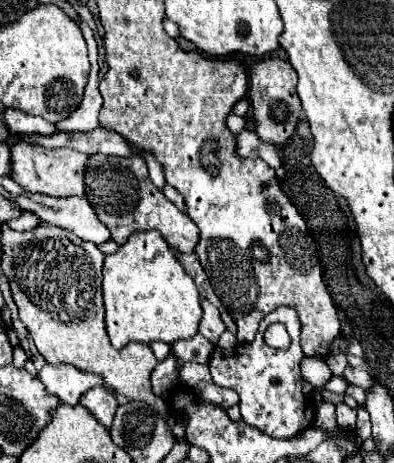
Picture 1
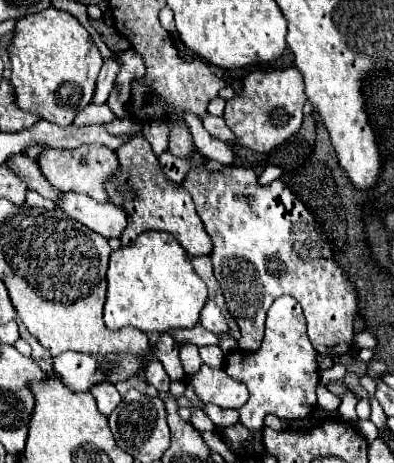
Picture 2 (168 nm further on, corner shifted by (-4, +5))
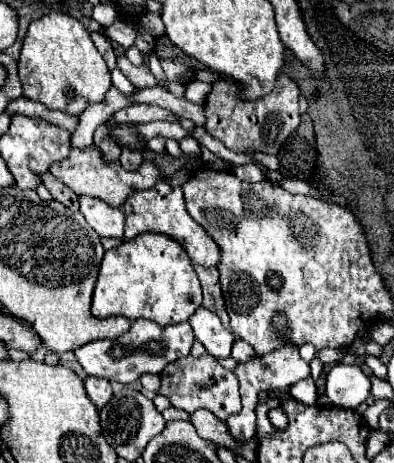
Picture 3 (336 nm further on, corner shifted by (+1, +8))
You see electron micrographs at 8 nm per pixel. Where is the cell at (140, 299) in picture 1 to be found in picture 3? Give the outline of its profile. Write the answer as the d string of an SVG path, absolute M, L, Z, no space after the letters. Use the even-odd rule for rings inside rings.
M140 234L132 240L124 240L118 248L112 248L104 254L92 294L92 314L96 318L108 318L108 316L124 316L130 322L138 318L152 320L160 326L186 322L202 304L202 288L200 280L194 272L194 266L184 252L184 248L164 234Z

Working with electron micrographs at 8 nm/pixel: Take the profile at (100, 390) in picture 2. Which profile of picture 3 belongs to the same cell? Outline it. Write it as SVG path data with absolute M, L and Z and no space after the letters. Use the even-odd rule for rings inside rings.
M88 376L86 382L84 382L84 386L86 386L86 392L88 392L90 400L98 408L102 408L104 404L108 404L108 400L112 398L112 386L110 386L110 382L106 378L92 378L92 376Z

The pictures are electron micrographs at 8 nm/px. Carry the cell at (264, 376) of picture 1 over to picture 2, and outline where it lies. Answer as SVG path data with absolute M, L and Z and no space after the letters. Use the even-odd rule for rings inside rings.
M285 295L279 297L271 309L267 311L265 323L265 337L257 351L243 351L235 349L225 357L225 373L249 389L249 401L245 407L239 409L239 421L245 427L259 431L263 427L263 419L267 415L275 415L281 421L297 421L311 415L317 407L315 389L319 385L319 371L315 363L317 351L313 349L311 341L307 339L305 317L303 309L297 299Z

